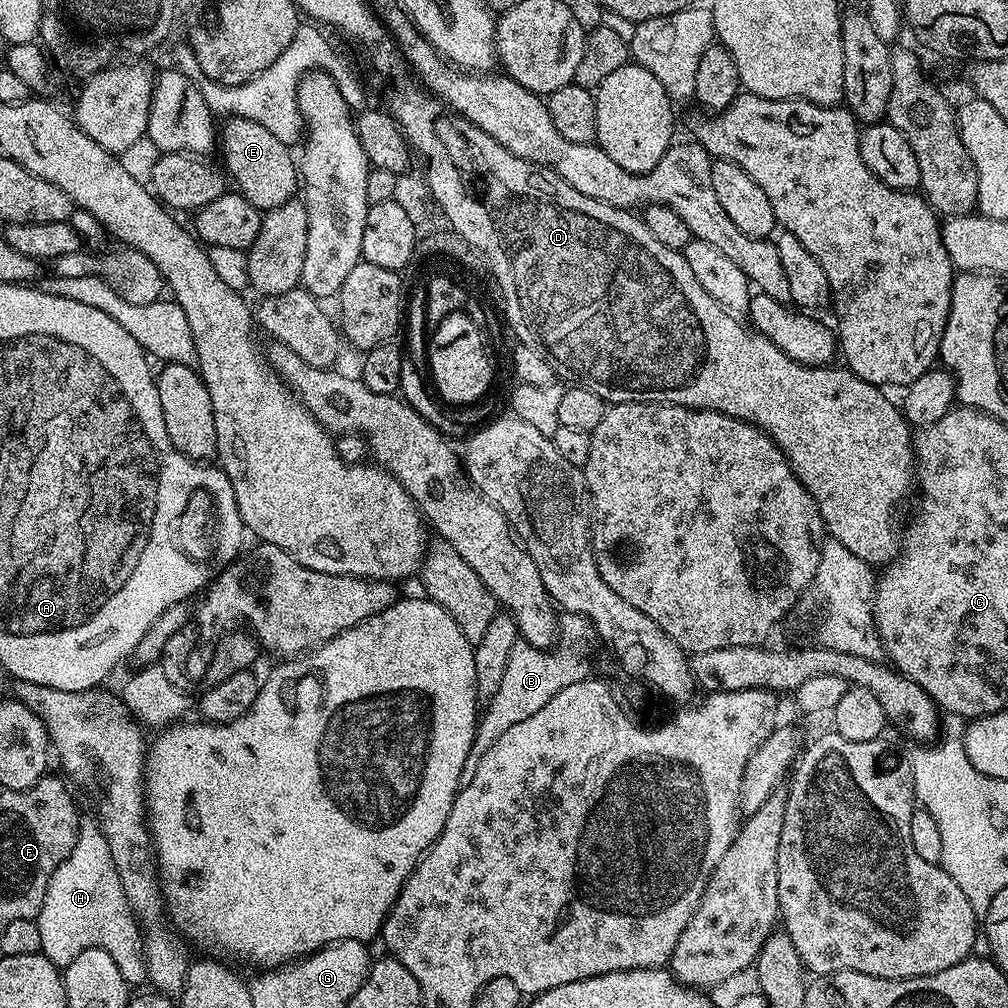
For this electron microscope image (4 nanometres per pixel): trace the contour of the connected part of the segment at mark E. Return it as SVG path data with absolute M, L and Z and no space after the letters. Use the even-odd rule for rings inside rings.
M234 116L225 121L224 128L222 124L218 132L218 148L224 151L227 175L236 179L235 187L240 195L261 210L290 202L298 192L298 160L292 157L293 149L278 142L266 126L258 126L250 118Z

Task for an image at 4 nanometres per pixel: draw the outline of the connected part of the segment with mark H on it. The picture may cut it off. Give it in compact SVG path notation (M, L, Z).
M81 819L74 850L70 850L58 870L54 870L35 922L38 934L42 934L40 951L57 966L74 962L82 950L97 948L106 950L106 954L114 958L128 985L143 985L147 981L140 926L132 907L126 902L126 894L122 894L122 882L118 882L118 870L114 870L110 846L106 846L106 838L95 819Z

